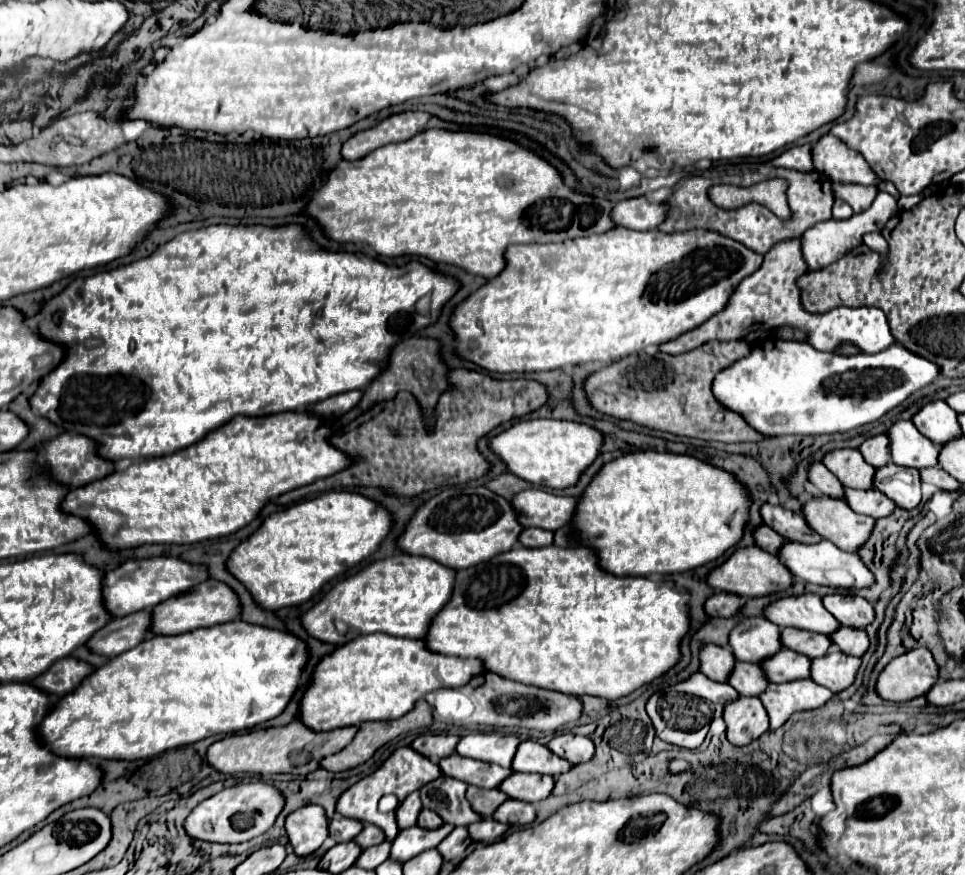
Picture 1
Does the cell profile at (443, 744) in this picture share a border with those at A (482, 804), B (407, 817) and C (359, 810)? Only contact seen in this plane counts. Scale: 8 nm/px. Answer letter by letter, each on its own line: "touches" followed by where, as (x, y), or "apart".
A: apart
B: apart
C: touches (423, 755)

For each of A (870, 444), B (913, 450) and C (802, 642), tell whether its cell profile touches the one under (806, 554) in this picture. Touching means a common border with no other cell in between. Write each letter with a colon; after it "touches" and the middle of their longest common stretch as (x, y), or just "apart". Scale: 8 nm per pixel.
A: apart
B: apart
C: apart

